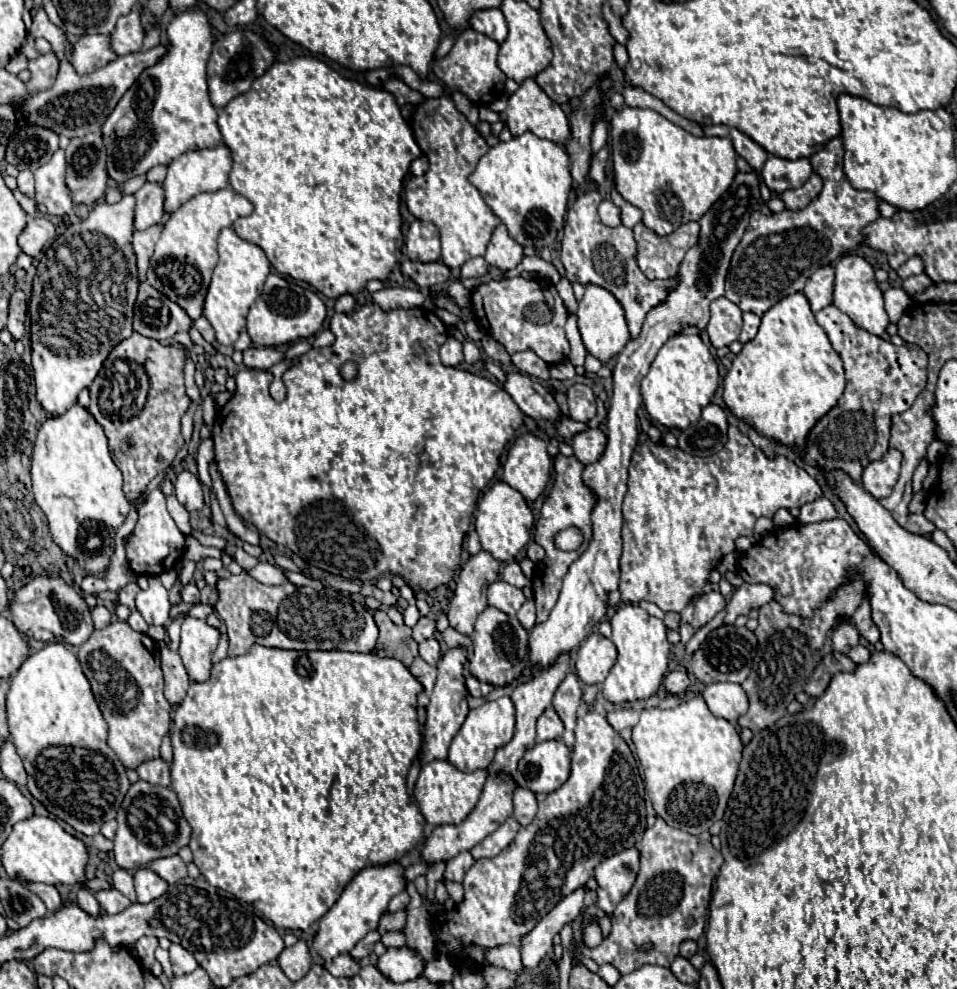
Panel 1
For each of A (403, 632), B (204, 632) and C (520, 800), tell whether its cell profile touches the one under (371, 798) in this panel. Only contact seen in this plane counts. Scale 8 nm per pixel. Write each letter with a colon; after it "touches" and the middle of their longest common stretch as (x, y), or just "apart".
A: touches (391, 657)
B: touches (207, 678)
C: apart

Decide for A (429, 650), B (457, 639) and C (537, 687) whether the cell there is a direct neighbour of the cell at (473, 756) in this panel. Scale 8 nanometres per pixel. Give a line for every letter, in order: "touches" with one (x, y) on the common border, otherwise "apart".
A: apart
B: apart
C: touches (512, 735)

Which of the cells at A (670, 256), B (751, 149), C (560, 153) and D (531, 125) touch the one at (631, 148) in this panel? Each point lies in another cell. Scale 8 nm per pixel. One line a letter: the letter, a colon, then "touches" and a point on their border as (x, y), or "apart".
A: touches (668, 233)
B: touches (724, 137)
C: apart
D: apart

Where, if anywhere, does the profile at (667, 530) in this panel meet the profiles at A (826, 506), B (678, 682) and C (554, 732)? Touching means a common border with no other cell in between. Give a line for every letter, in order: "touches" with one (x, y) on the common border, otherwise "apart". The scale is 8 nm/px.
A: touches (810, 501)
B: apart
C: apart

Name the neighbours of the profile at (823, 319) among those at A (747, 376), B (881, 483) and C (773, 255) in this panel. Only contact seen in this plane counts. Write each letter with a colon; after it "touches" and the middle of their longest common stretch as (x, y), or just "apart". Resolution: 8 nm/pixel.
A: touches (827, 337)
B: touches (870, 463)
C: apart

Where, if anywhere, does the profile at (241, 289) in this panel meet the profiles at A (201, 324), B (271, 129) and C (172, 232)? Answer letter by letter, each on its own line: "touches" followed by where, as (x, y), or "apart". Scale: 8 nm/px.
A: touches (211, 326)
B: touches (255, 245)
C: touches (214, 267)

